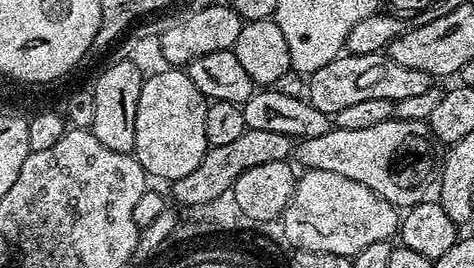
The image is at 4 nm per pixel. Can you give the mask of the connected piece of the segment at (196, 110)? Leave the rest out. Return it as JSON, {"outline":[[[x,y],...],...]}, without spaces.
{"outline":[[[164,67],[161,73],[151,74],[149,72],[145,76],[142,91],[138,95],[138,111],[134,119],[134,139],[136,140],[134,156],[149,178],[161,177],[168,183],[174,183],[178,179],[190,175],[190,171],[194,171],[198,167],[198,163],[202,163],[205,153],[210,148],[206,139],[208,106],[209,102],[202,95],[202,91],[198,91],[198,87],[194,87],[194,83],[188,78],[188,74],[183,68]]]}

